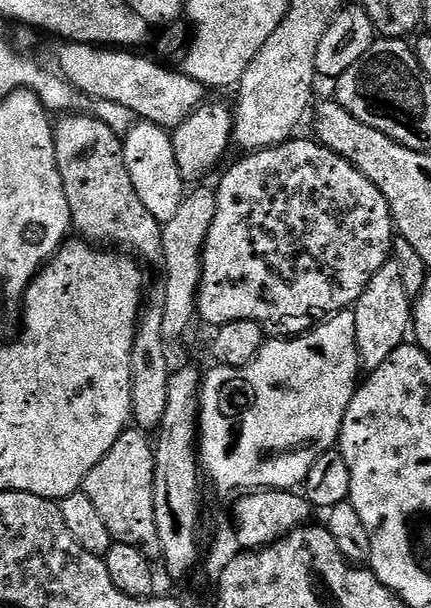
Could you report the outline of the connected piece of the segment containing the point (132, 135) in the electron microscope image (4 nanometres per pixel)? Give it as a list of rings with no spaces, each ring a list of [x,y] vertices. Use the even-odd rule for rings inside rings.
[[[151,121],[135,123],[122,138],[123,158],[129,171],[129,179],[133,183],[133,191],[137,191],[137,199],[141,199],[141,207],[160,223],[165,223],[177,215],[177,207],[181,207],[185,196],[185,178],[179,171],[179,164],[173,151],[171,133]]]

